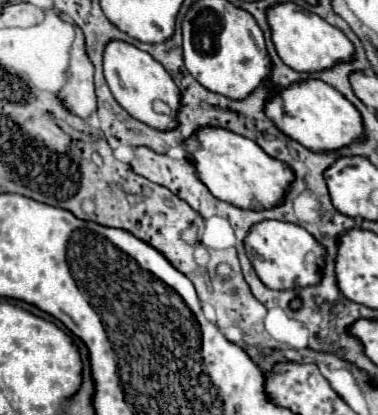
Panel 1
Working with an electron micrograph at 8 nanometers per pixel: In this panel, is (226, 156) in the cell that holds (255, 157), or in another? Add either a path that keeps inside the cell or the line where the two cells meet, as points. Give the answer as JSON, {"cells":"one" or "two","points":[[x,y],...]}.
{"cells":"one","points":[[241,157]]}

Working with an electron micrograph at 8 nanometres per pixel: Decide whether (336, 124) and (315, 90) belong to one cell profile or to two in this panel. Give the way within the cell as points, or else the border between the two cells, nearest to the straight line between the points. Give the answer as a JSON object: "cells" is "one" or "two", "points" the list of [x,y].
{"cells":"one","points":[[315,102]]}

